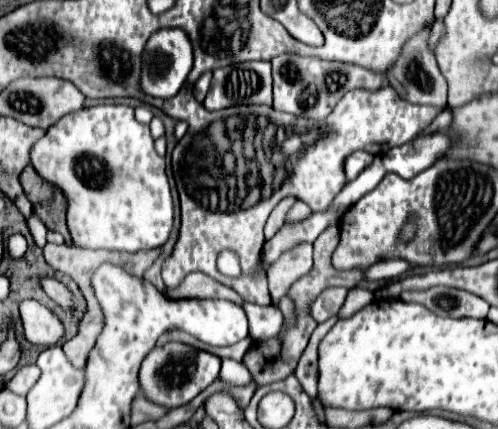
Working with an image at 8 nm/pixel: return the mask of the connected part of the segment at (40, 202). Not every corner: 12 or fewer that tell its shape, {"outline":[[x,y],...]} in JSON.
{"outline":[[32,166],[20,174],[34,214],[70,242],[66,198]]}

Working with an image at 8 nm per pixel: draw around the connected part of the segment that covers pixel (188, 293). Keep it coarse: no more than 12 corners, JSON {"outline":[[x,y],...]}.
{"outline":[[192,272],[166,298],[222,300],[228,286]]}

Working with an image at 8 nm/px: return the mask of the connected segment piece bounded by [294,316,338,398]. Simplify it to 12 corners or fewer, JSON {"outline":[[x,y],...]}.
{"outline":[[338,318],[318,324],[294,372],[316,398],[318,344]]}

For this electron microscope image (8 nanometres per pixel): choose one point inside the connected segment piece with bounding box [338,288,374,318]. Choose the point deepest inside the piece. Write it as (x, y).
(357, 298)

